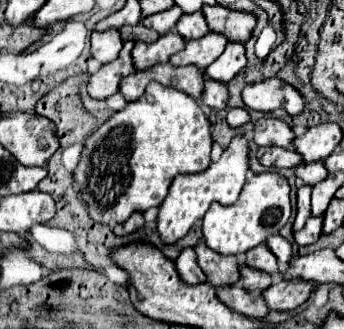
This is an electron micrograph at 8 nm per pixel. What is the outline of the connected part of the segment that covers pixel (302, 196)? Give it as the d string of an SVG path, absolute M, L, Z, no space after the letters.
M301 186L297 190L297 216L295 216L295 222L293 222L293 232L301 230L309 216L311 216L311 188Z

